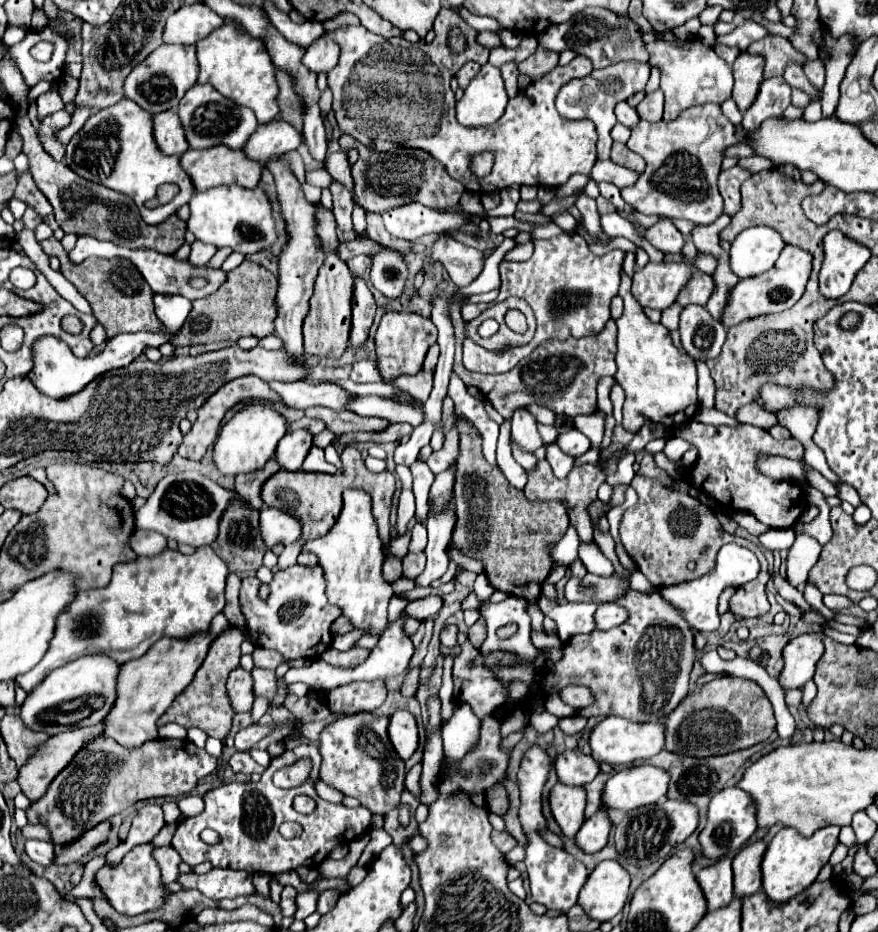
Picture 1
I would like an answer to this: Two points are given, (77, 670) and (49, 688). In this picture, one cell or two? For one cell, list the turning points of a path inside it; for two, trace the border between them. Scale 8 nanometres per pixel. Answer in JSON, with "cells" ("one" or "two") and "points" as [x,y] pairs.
{"cells":"one","points":[[63,676]]}

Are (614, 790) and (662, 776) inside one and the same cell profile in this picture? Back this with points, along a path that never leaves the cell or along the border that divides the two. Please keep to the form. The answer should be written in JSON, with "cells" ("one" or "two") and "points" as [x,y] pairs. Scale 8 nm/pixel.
{"cells":"one","points":[[617,784]]}

